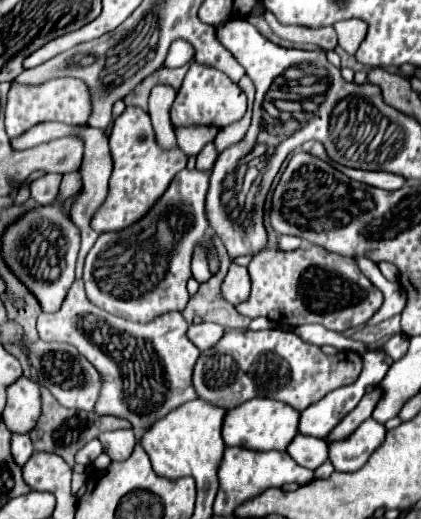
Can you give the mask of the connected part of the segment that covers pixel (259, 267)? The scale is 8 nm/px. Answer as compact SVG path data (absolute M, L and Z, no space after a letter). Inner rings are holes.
M320 246L296 248L292 252L264 248L248 264L252 292L236 310L248 318L264 316L274 324L322 324L328 330L344 332L366 324L382 306L382 292L358 270L352 258L332 254Z

